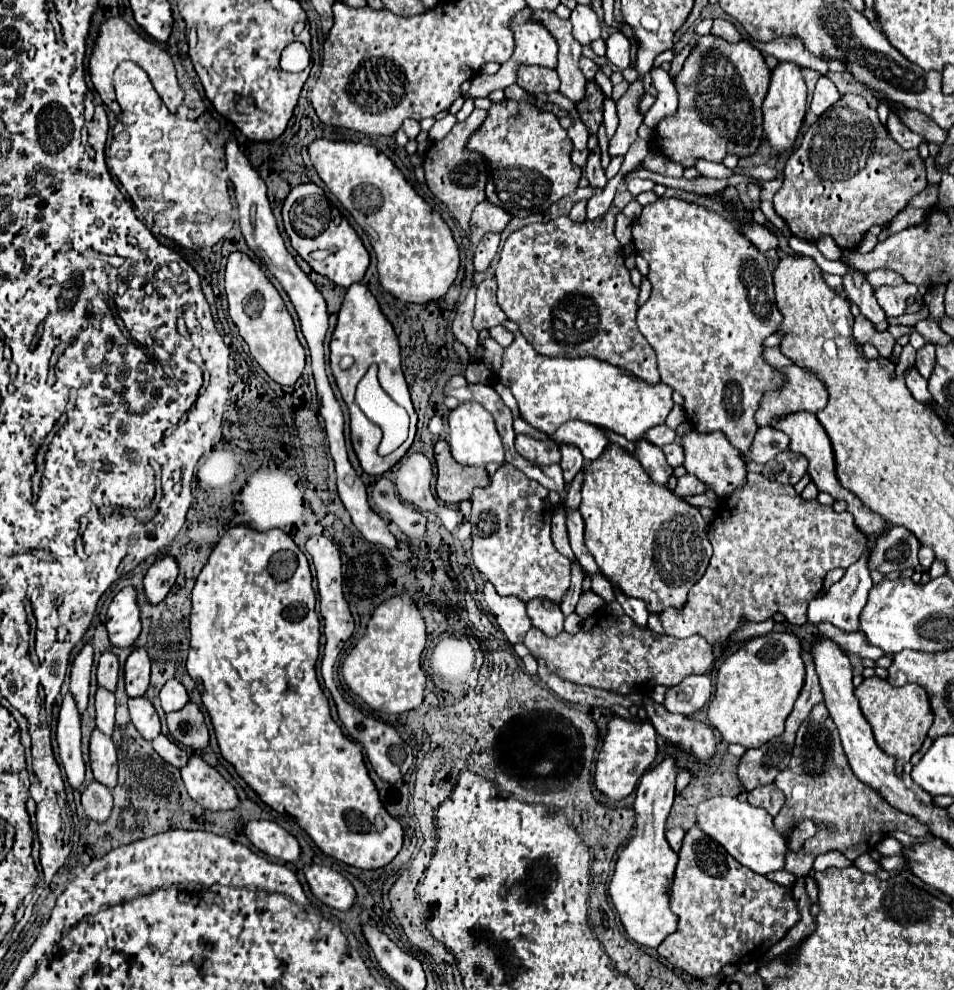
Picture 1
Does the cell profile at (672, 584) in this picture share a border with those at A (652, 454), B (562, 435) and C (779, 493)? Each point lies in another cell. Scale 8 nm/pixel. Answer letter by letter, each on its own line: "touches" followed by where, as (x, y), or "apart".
A: touches (647, 473)
B: touches (600, 454)
C: touches (699, 579)

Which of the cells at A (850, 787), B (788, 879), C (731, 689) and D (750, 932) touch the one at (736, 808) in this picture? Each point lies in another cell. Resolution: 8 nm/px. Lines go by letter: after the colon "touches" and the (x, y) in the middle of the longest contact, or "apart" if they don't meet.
A: touches (778, 830)
B: touches (774, 871)
C: apart
D: touches (728, 852)

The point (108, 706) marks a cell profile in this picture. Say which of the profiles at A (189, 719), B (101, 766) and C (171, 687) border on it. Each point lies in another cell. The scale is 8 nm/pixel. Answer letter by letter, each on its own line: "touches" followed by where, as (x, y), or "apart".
A: apart
B: touches (104, 733)
C: apart

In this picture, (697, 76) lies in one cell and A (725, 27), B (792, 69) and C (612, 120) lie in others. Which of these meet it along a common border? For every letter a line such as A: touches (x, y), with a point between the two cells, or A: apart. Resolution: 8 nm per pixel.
A: touches (726, 40)
B: touches (762, 104)
C: apart

